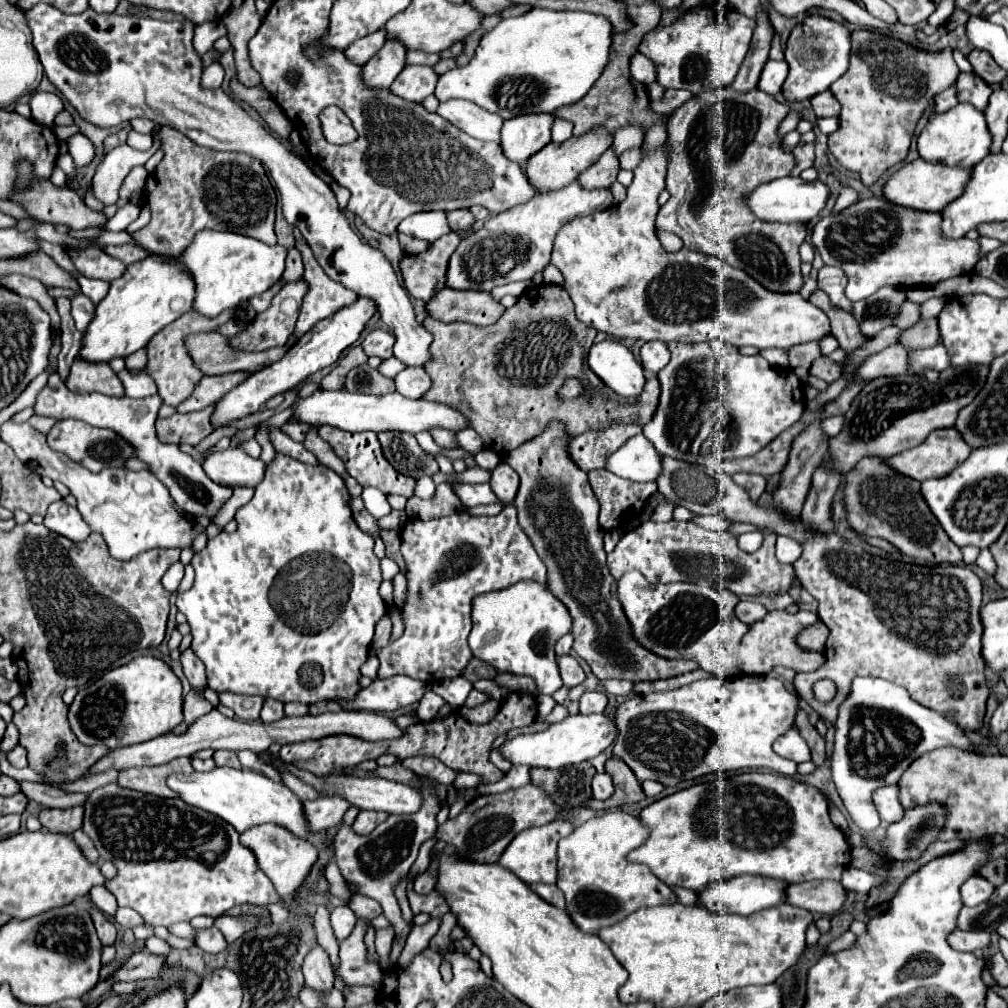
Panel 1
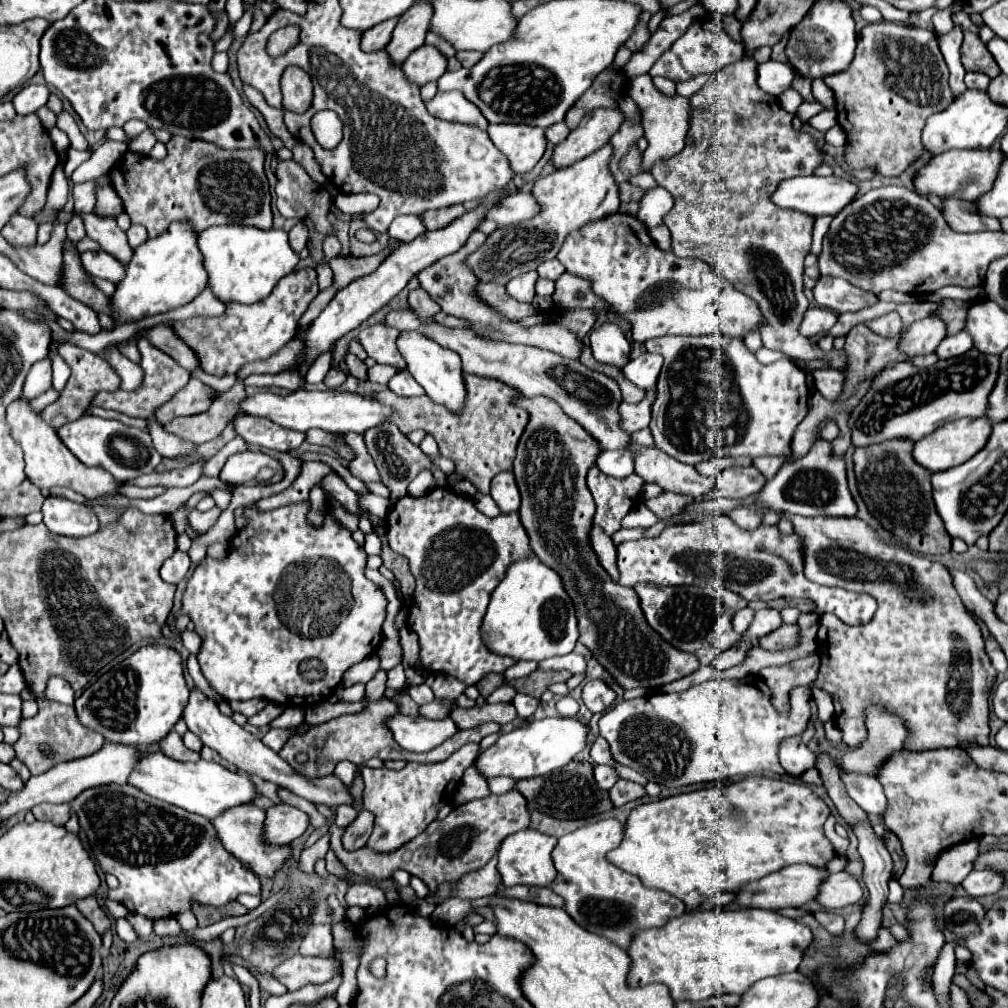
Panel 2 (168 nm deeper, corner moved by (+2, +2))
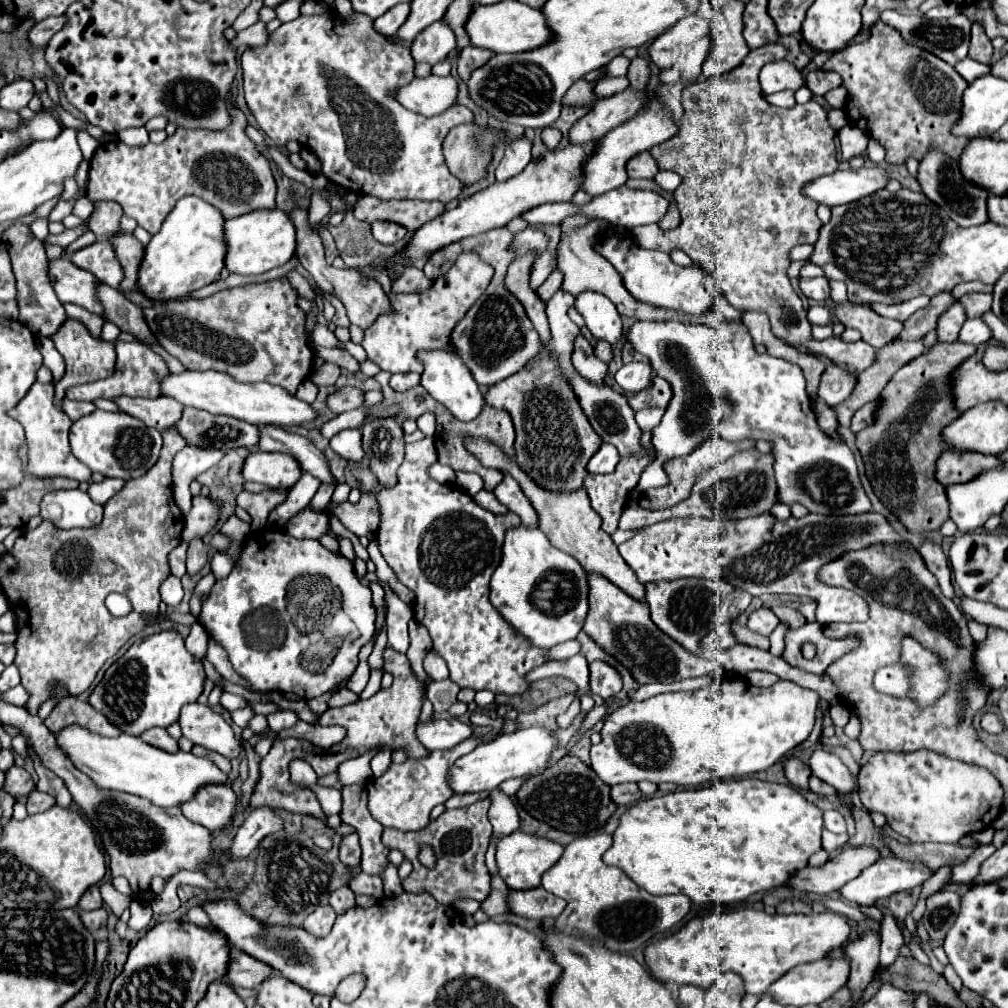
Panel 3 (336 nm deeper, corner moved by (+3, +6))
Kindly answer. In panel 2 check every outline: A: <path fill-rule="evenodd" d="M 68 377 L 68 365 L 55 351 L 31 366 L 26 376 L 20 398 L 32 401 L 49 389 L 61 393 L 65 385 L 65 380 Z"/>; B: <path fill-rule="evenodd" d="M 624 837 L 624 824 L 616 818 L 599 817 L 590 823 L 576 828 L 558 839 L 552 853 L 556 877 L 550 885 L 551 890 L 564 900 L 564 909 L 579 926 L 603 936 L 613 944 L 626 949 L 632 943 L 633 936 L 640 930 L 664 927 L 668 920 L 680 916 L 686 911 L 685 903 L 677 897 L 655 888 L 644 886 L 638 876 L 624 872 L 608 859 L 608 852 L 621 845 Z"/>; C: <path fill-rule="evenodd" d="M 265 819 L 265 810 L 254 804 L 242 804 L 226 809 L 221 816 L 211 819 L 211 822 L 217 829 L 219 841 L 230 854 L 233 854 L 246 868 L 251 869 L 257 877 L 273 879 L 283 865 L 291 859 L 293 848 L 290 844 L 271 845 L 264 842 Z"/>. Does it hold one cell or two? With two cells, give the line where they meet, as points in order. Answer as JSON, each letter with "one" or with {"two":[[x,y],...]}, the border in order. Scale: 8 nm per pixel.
{"A":{"two":[[51,354],[51,371],[51,388]]},"B":"one","C":"one"}

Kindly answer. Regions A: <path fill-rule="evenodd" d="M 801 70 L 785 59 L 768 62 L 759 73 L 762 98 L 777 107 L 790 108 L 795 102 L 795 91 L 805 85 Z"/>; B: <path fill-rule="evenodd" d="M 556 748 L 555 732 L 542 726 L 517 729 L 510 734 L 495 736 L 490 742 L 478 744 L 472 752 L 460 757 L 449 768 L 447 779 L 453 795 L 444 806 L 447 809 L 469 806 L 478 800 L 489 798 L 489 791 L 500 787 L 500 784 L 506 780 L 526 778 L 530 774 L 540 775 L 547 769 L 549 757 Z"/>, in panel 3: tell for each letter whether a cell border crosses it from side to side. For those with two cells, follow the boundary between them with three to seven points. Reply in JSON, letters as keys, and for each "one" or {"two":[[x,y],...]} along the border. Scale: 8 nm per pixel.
{"A":{"two":[[794,91],[784,89],[779,92],[764,92],[762,94]]},"B":{"two":[[488,791],[470,792],[453,794]]}}

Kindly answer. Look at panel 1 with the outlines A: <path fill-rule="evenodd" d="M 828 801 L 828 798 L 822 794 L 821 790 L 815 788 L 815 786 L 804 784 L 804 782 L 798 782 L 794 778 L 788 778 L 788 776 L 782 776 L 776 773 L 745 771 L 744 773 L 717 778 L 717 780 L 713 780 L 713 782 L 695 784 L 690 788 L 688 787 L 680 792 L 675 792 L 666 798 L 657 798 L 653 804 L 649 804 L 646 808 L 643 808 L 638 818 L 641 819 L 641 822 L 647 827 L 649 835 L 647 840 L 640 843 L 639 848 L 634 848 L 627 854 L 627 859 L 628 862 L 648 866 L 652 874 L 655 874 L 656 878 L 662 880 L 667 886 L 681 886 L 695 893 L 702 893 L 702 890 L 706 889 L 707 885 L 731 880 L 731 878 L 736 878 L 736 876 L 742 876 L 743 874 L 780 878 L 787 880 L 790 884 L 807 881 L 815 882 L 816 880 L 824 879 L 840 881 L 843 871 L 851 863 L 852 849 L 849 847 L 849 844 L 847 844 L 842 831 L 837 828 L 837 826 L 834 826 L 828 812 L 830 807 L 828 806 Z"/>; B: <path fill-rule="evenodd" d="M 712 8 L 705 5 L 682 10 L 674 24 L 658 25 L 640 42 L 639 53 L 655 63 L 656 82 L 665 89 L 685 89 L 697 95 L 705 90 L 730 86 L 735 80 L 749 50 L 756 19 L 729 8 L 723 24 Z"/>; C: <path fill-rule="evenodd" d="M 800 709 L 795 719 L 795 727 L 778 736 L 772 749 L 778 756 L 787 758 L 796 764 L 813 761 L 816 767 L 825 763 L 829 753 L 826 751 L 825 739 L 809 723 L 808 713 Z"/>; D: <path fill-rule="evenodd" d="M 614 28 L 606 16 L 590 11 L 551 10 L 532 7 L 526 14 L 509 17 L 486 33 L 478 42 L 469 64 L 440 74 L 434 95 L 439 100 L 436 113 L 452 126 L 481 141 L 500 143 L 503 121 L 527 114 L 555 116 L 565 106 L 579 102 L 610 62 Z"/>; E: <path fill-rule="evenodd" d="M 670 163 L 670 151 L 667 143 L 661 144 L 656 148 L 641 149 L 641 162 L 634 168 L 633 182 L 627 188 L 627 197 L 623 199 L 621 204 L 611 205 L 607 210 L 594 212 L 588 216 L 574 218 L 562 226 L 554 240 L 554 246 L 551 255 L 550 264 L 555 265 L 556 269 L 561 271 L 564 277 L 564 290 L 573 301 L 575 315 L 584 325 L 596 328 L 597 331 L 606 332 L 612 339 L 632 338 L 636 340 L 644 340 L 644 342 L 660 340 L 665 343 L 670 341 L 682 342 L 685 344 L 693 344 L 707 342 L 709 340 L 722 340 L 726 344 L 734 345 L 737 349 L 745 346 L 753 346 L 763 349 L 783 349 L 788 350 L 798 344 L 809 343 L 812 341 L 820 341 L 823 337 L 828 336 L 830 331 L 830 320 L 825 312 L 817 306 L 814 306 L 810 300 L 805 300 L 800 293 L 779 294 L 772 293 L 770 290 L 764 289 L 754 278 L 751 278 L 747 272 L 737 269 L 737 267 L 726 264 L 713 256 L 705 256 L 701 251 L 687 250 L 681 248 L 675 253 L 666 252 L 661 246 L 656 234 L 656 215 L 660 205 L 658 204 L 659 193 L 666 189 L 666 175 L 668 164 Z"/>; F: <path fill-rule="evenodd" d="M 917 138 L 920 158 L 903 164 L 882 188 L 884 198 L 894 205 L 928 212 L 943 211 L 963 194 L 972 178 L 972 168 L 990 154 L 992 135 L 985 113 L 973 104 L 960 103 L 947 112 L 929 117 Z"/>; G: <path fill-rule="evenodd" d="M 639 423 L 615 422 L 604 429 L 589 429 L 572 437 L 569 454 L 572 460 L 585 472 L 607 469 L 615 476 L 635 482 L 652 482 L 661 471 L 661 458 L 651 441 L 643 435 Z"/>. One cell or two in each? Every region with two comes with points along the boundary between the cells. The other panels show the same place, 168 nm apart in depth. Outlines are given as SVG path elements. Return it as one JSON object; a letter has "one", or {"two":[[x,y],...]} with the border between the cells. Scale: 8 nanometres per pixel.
{"A":"one","B":"one","C":{"two":[[795,727],[809,748],[810,760]]},"D":{"two":[[440,103],[454,98],[468,99],[496,113],[504,120]]},"E":"one","F":{"two":[[920,157],[932,162],[958,165],[971,169]]},"G":{"two":[[641,433],[629,437],[605,461],[605,468]]}}

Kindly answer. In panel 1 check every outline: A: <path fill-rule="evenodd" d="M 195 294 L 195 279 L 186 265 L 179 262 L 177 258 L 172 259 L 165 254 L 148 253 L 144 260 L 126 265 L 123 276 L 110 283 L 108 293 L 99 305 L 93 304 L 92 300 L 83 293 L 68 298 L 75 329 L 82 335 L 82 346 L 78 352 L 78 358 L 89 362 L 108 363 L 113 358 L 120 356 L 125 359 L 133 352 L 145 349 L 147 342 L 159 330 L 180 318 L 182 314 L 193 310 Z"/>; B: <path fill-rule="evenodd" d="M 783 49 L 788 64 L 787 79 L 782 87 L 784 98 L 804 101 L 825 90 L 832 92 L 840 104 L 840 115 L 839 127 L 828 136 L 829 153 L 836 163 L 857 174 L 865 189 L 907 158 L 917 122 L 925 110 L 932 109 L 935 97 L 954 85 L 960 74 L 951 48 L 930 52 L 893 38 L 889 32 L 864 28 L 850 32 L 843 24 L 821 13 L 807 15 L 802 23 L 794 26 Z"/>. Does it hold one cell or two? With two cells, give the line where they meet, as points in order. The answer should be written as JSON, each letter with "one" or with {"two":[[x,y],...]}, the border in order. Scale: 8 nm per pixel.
{"A":{"two":[[96,305],[94,316],[82,335]]},"B":{"two":[[852,32],[850,34],[851,47],[847,69],[828,89]]}}

